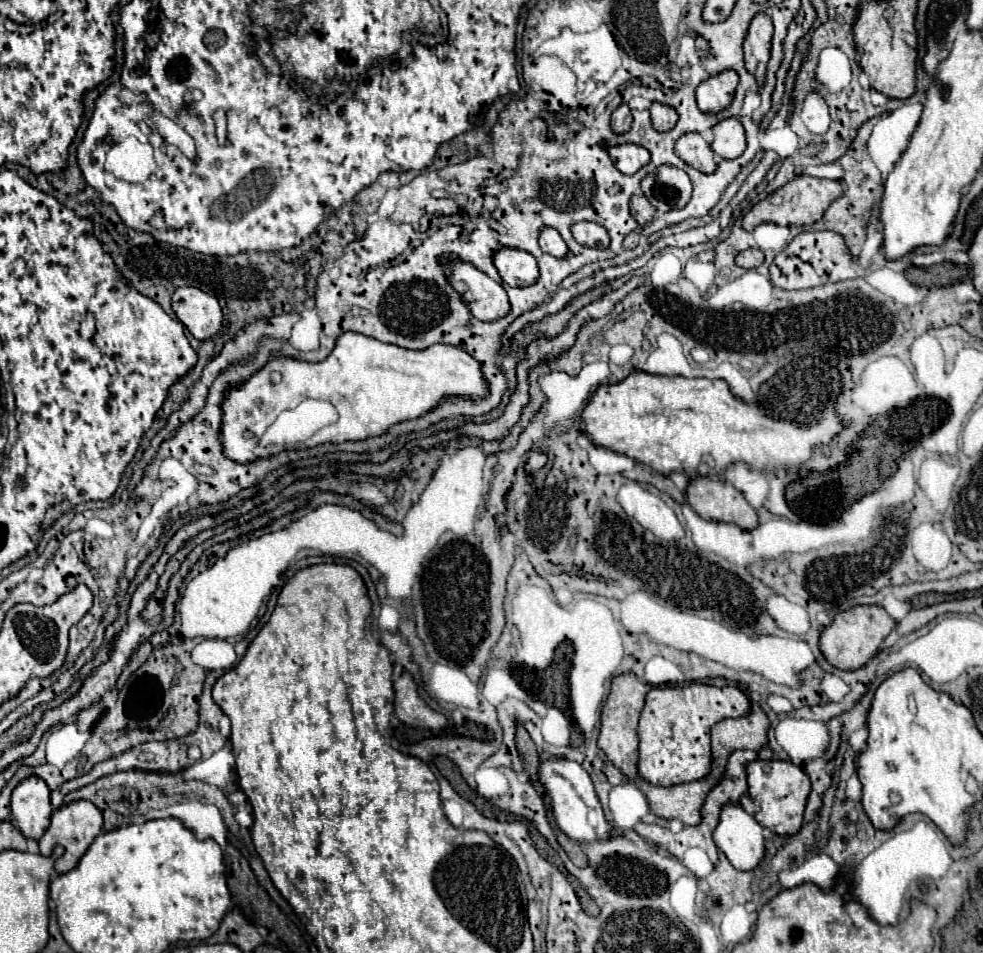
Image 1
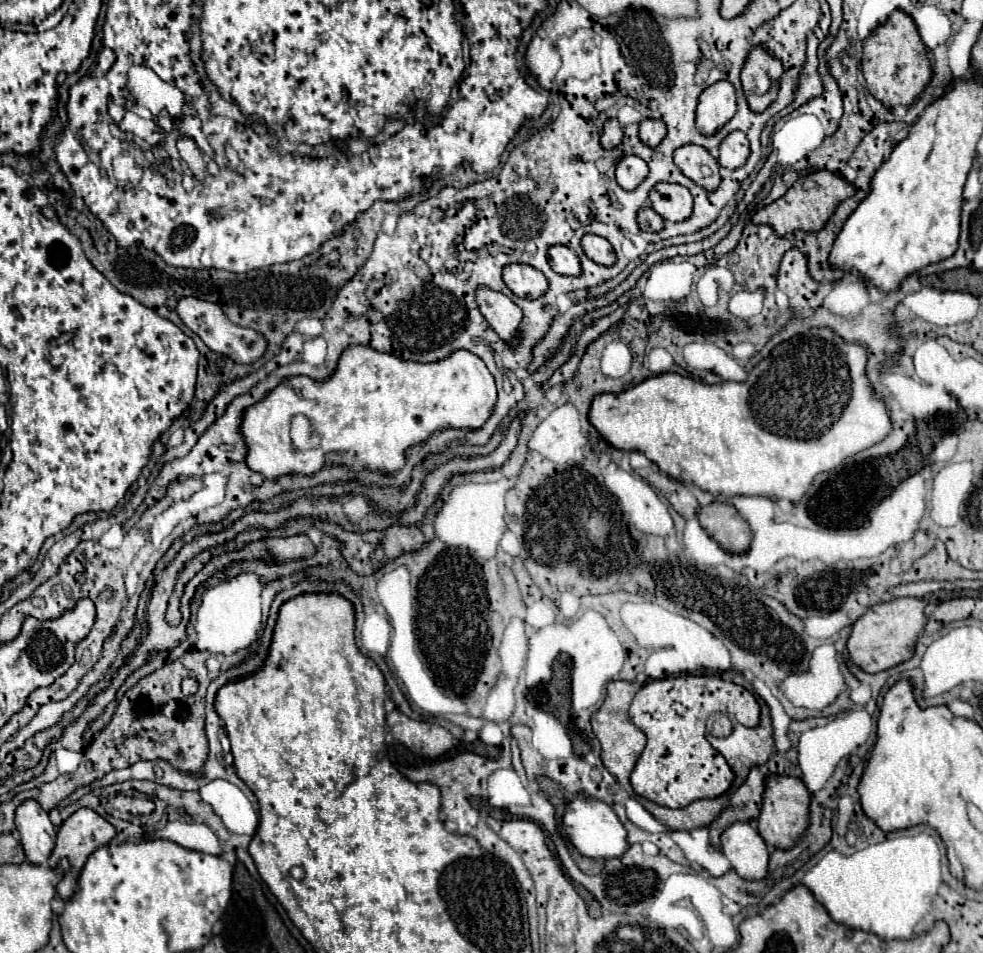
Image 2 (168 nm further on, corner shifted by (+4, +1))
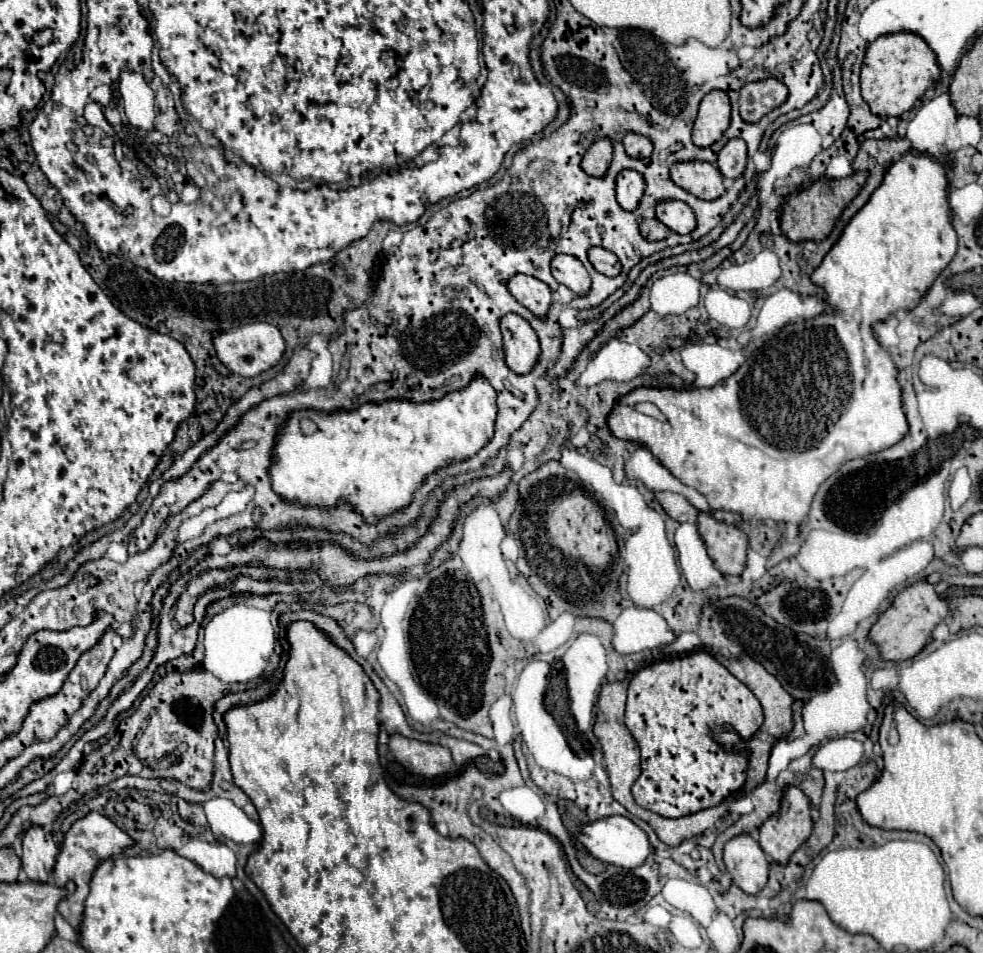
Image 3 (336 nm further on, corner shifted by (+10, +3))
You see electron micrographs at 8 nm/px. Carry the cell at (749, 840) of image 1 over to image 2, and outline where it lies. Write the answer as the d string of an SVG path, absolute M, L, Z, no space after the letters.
M735 823L721 835L723 855L729 859L733 871L747 879L757 881L767 875L769 851L761 835L751 823Z

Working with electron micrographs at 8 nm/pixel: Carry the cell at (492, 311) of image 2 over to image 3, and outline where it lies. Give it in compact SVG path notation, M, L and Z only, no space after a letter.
M517 313L503 315L499 319L499 327L503 335L505 363L519 375L529 373L539 357L539 339L533 327Z

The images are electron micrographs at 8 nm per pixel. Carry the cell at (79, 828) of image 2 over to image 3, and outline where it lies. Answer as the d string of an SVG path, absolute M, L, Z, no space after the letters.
M89 811L85 817L77 819L71 829L67 831L65 839L63 839L63 845L61 845L61 851L57 855L57 863L53 867L53 879L55 883L59 885L65 885L69 879L75 881L77 889L73 893L69 893L65 899L59 901L59 913L67 919L67 923L77 929L79 923L81 923L81 913L83 913L83 901L87 897L87 891L89 891L89 879L91 879L91 873L93 869L107 857L111 855L119 855L125 847L133 845L133 839L129 835L125 835L113 821L109 821L105 815L99 815L95 811Z

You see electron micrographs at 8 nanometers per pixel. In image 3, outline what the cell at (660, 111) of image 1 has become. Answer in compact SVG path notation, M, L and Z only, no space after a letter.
M633 131L625 133L625 137L623 137L623 145L625 145L627 155L631 155L631 157L641 157L641 159L643 159L643 157L649 157L651 151L653 151L653 143L651 143L651 139L647 139L645 135L633 133Z

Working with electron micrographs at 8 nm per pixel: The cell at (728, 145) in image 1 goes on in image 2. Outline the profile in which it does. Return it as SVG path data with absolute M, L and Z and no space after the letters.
M741 131L729 133L719 145L719 165L727 169L739 169L749 157L749 139Z

